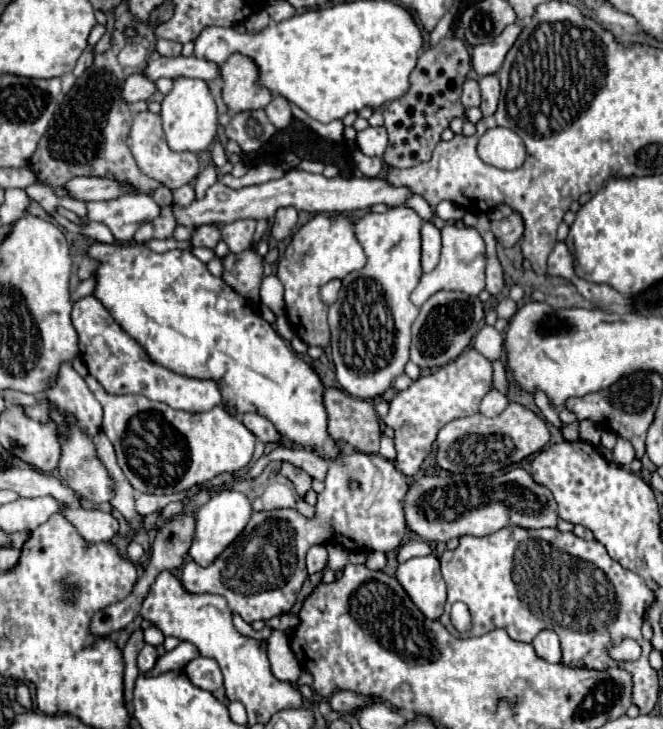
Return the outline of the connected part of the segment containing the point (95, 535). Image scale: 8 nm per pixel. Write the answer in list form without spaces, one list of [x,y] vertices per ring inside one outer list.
[[[68,508],[62,514],[78,528],[80,536],[86,542],[110,542],[114,534],[118,534],[120,526],[112,514],[100,512],[98,508]]]

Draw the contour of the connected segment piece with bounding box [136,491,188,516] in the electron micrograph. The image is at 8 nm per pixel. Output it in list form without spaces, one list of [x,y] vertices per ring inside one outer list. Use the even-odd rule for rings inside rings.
[[[188,491],[171,495],[138,494],[136,496],[136,510],[140,516],[148,516],[154,512],[160,512],[168,502],[183,501]]]

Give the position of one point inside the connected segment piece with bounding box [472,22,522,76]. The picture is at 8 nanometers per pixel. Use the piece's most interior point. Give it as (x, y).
(487, 58)

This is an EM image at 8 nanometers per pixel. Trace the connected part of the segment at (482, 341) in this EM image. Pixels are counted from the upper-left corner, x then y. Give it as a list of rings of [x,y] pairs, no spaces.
[[[482,326],[474,336],[474,348],[488,360],[498,360],[502,354],[502,334],[494,326]]]

